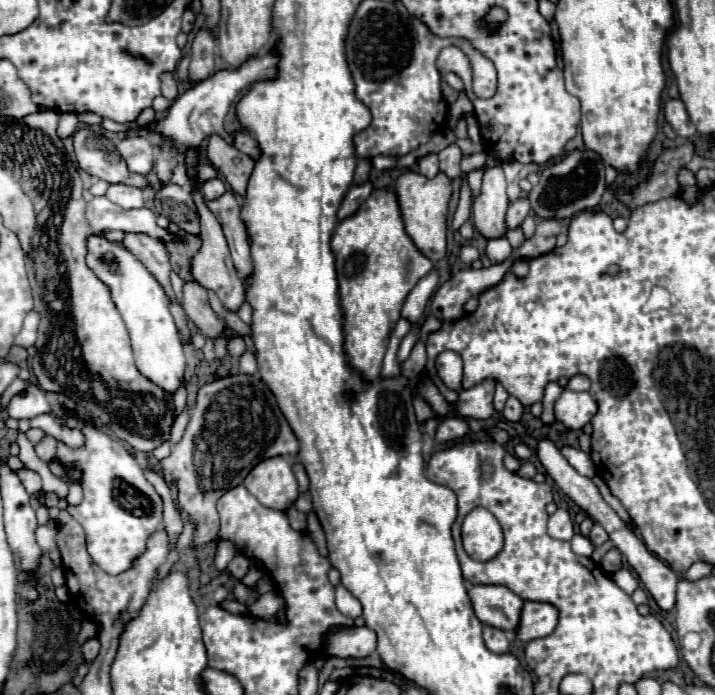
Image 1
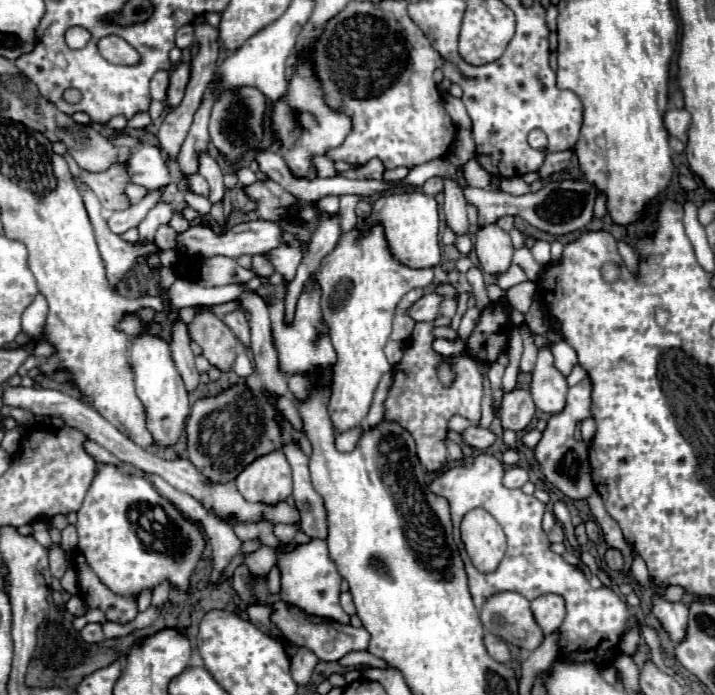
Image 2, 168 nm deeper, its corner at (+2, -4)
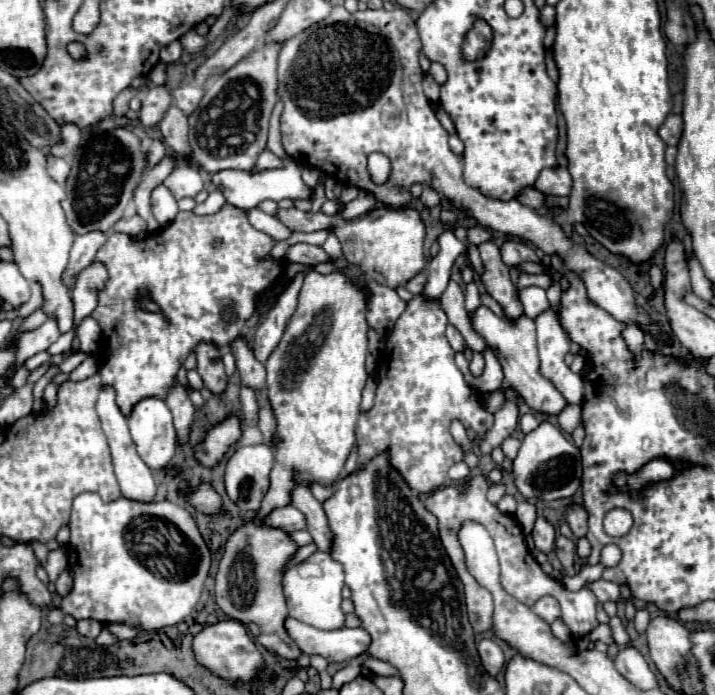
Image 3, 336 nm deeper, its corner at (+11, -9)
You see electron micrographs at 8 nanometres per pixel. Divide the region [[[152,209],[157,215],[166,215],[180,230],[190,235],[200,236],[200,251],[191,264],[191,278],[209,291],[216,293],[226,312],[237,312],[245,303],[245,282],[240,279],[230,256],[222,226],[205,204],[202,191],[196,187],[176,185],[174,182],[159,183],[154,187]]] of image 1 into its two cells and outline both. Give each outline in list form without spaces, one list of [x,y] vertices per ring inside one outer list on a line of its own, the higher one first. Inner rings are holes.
[[[174,182],[159,183],[154,187],[152,209],[157,215],[166,215],[185,233],[200,236],[200,217],[191,190],[190,186],[176,185]]]
[[[192,187],[191,195],[196,202],[200,217],[200,240],[202,240],[200,251],[192,260],[191,278],[207,290],[214,291],[218,300],[224,305],[226,312],[237,312],[238,308],[245,303],[245,282],[243,279],[240,279],[234,268],[222,226],[218,223],[213,213],[209,211],[202,191]]]

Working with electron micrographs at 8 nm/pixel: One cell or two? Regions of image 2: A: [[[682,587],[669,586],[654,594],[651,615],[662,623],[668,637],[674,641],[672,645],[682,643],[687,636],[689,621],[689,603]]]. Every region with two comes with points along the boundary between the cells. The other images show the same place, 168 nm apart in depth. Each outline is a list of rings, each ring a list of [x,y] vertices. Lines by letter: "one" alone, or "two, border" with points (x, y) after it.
A: two, border (662, 591), (662, 595), (669, 601), (684, 600)

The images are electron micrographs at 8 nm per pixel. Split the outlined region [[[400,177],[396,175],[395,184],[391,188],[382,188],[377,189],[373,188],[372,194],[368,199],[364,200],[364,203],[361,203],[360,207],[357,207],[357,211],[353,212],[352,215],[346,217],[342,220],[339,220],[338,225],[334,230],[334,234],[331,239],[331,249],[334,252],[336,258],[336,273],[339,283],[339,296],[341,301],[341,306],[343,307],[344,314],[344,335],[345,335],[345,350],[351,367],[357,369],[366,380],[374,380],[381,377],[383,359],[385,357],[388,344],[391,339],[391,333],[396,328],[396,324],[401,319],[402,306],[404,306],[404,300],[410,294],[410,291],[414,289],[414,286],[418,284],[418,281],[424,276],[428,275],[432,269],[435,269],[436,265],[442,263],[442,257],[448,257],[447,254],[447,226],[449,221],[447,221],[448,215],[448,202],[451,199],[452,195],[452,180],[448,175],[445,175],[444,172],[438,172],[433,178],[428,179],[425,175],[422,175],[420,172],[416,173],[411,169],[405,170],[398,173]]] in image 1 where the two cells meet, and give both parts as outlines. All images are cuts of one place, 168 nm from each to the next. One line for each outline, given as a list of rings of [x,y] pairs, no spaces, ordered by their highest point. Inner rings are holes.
[[[411,169],[398,173],[396,175],[393,190],[398,197],[398,204],[402,212],[404,225],[407,228],[408,235],[416,247],[419,247],[423,255],[427,255],[433,264],[442,263],[442,257],[448,257],[447,254],[447,221],[448,202],[452,195],[452,180],[444,172],[438,172],[433,178],[428,179],[420,172],[416,173]]]
[[[373,188],[368,199],[357,207],[352,215],[339,220],[331,239],[331,249],[336,258],[336,273],[339,283],[339,296],[344,314],[345,350],[351,367],[357,369],[366,380],[381,377],[383,359],[385,357],[391,333],[401,319],[404,300],[436,265],[427,255],[423,255],[407,233],[404,219],[398,204],[398,197],[393,188]]]

